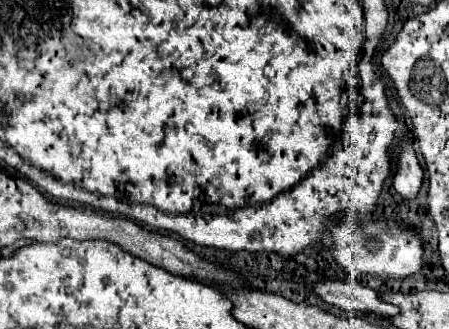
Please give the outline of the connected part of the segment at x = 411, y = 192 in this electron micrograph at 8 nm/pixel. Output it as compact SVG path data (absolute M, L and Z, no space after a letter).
M411 144L397 146L395 152L399 154L399 166L393 178L395 190L405 198L405 200L415 200L421 184L423 184L423 168L411 148Z

